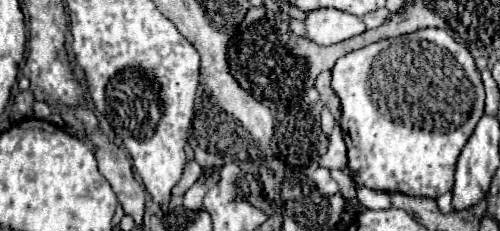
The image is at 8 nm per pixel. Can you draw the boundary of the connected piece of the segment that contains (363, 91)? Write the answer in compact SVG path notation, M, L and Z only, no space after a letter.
M424 28L412 34L404 34L398 38L386 38L386 40L378 40L372 42L364 48L352 50L344 56L340 56L332 68L332 90L336 92L336 96L340 98L340 106L342 106L342 136L348 148L348 168L352 170L352 182L356 188L370 188L370 190L380 190L380 192L400 192L400 194L408 194L408 196L426 196L426 198L438 198L444 192L450 192L454 188L454 168L456 168L456 160L462 152L462 148L466 146L468 138L472 136L478 120L484 116L484 84L480 78L480 72L474 64L472 54L468 52L468 48L460 42L456 42L446 30L440 28Z

